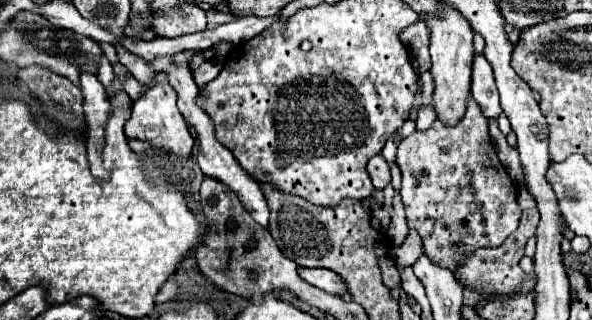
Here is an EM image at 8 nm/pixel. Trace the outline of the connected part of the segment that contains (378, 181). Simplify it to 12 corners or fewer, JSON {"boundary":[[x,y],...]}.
{"boundary":[[383,155],[367,163],[373,187],[391,181],[389,165]]}

